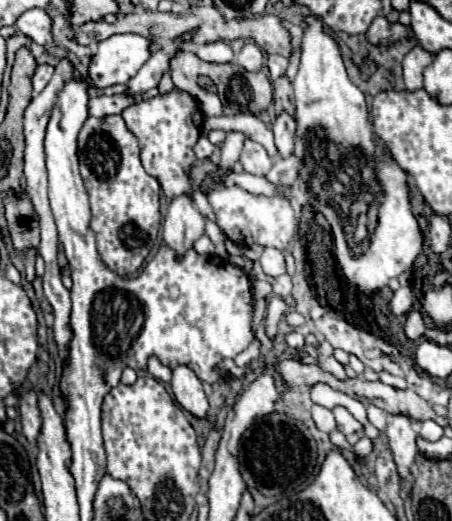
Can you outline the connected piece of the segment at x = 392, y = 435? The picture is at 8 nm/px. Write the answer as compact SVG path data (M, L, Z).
M394 414L390 416L386 436L388 446L394 454L398 472L402 478L410 478L414 456L416 456L416 430L414 420L406 414Z

